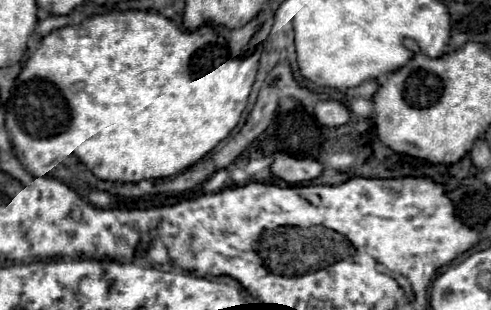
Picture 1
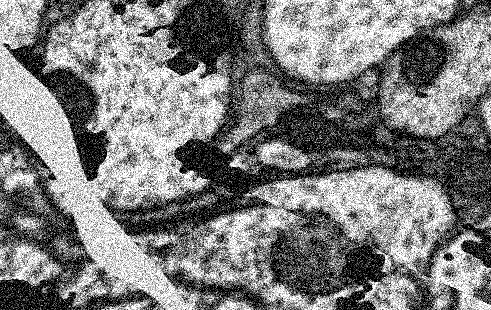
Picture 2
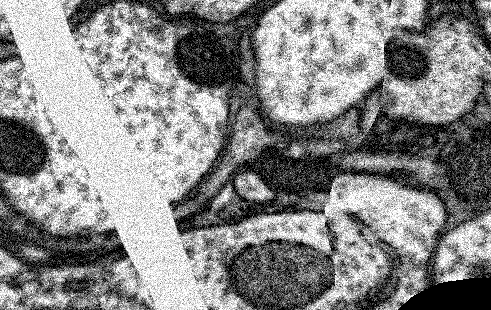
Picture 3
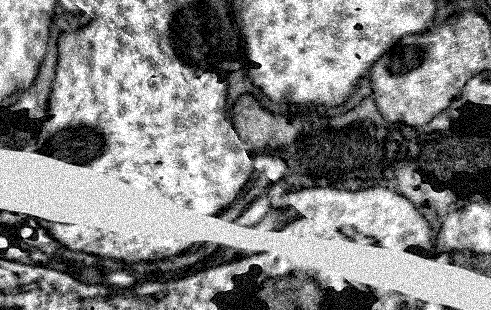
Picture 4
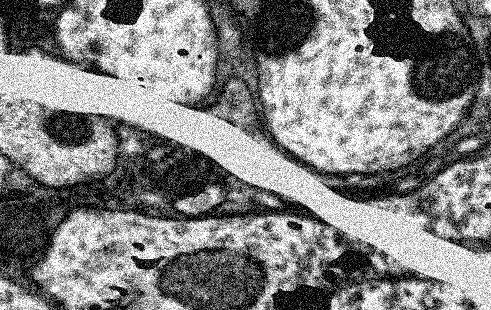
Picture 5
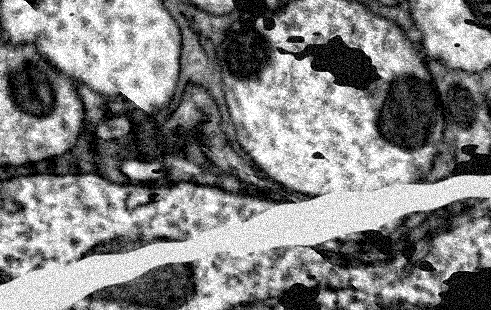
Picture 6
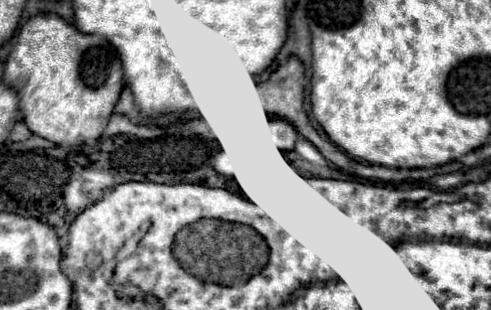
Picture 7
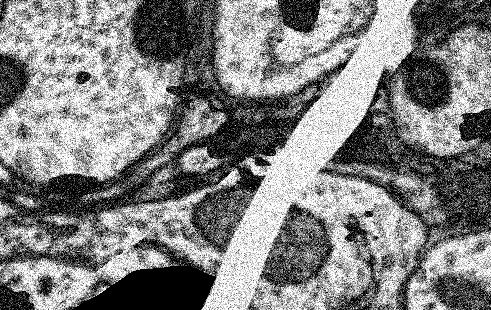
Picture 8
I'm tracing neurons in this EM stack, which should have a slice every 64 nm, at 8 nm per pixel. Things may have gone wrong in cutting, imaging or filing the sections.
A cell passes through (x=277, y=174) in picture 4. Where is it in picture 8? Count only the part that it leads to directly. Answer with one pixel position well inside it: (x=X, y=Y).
(x=197, y=160)

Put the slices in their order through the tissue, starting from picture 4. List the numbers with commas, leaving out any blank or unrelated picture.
4, 7, 8, 3, 2, 5, 1, 6

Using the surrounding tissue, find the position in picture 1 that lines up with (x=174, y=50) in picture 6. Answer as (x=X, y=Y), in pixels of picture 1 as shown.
(x=301, y=24)

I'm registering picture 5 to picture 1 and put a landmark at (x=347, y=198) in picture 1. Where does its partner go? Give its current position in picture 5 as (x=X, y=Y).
(x=147, y=227)

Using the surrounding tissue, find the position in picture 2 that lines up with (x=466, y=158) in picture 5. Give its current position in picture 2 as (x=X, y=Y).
(x=25, y=240)

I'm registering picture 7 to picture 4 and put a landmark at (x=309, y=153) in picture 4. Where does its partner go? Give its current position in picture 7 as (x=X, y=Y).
(x=190, y=151)

